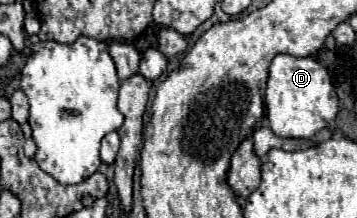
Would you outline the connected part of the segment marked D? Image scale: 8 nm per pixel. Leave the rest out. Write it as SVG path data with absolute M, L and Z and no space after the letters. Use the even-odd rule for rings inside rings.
M277 54L269 68L265 108L267 108L269 128L277 136L311 138L315 132L323 130L325 124L329 124L337 116L337 94L333 90L327 70L315 58Z

